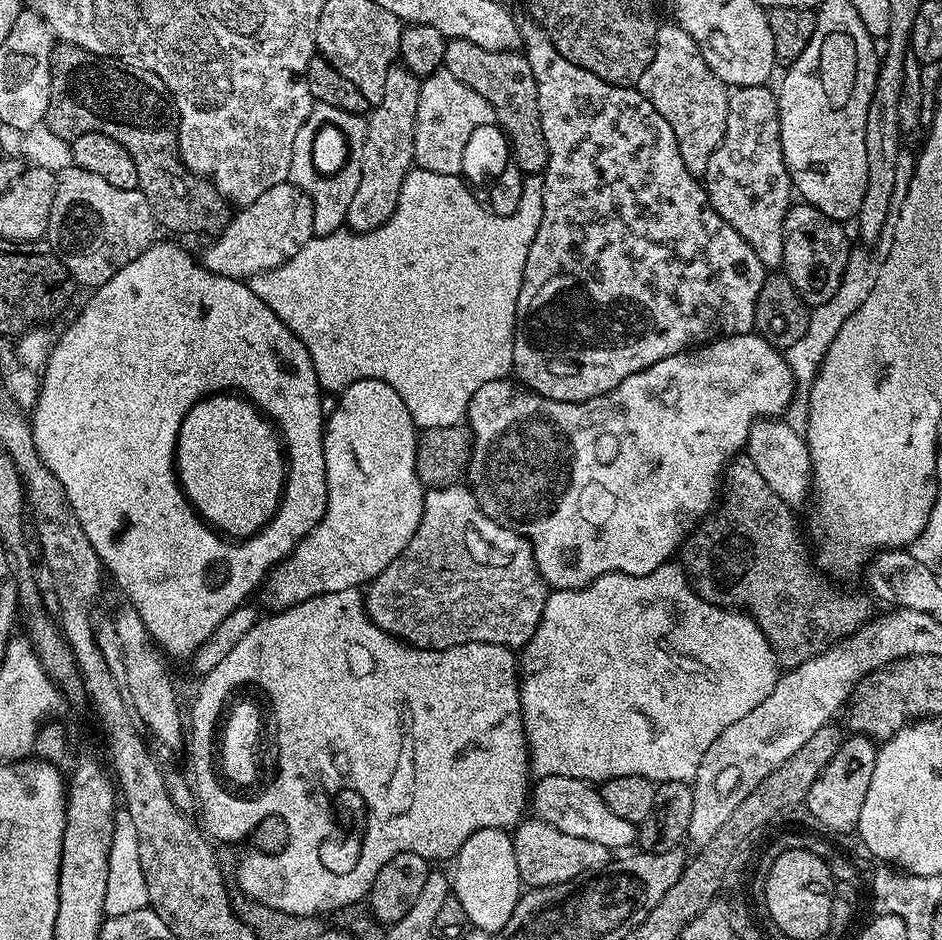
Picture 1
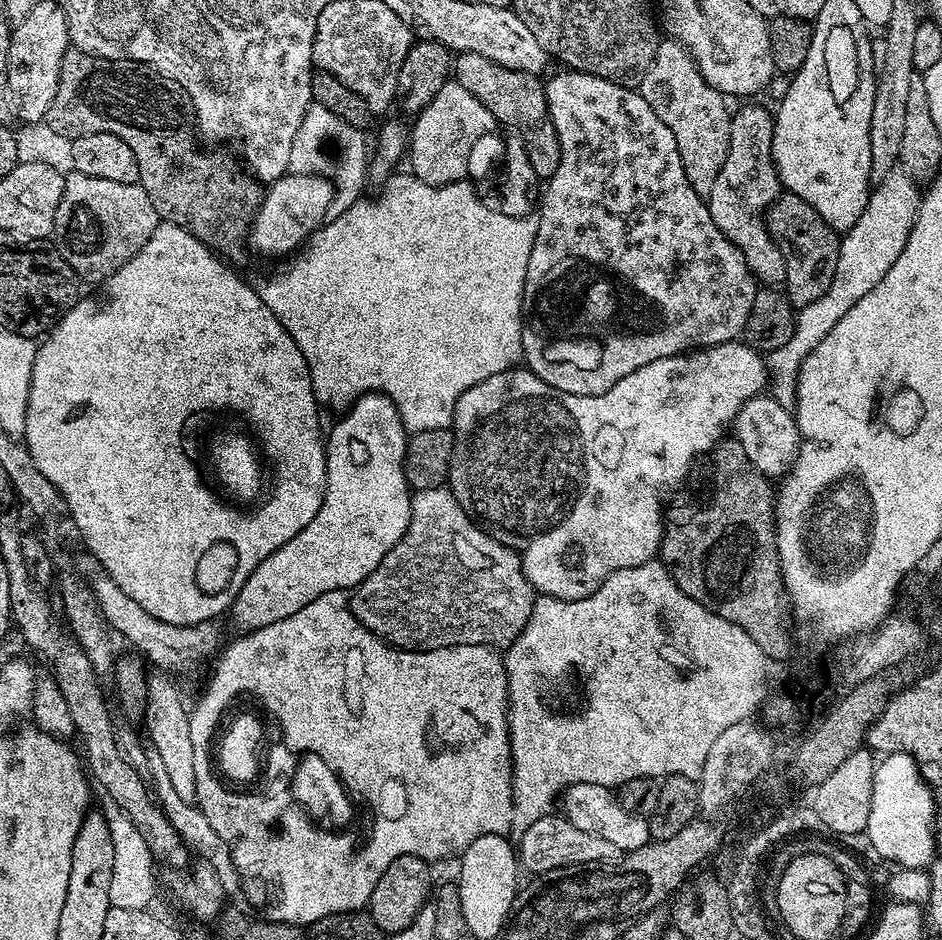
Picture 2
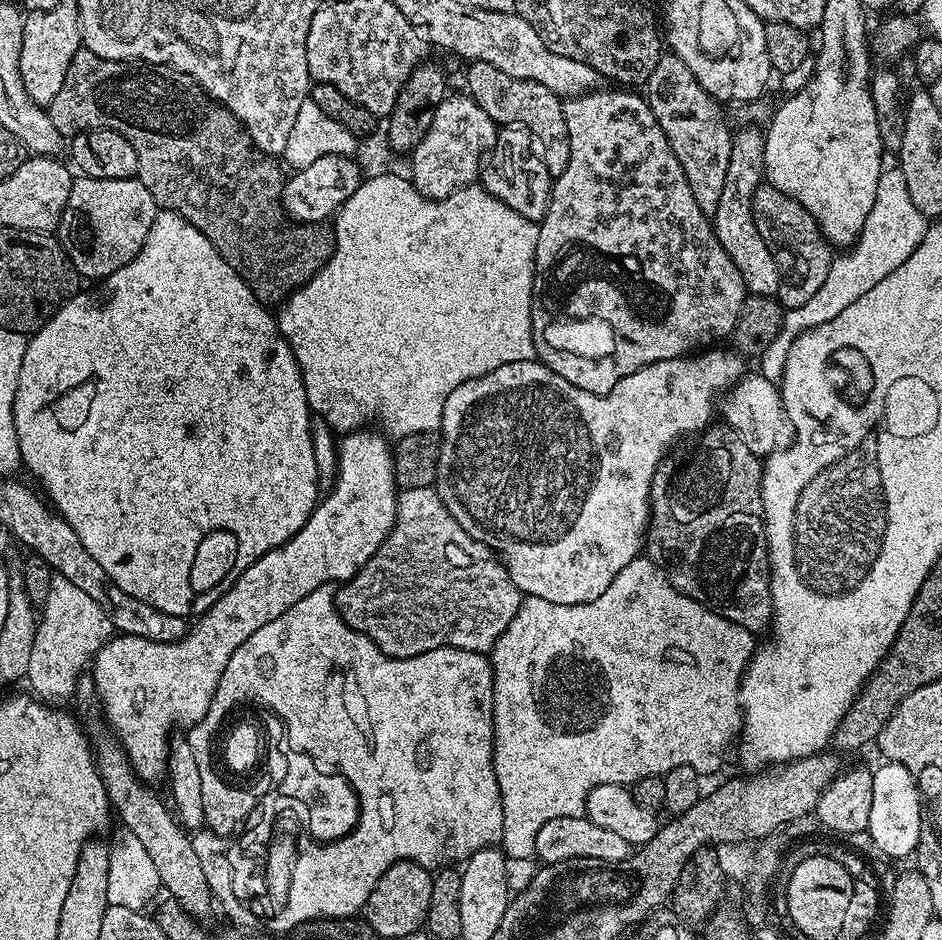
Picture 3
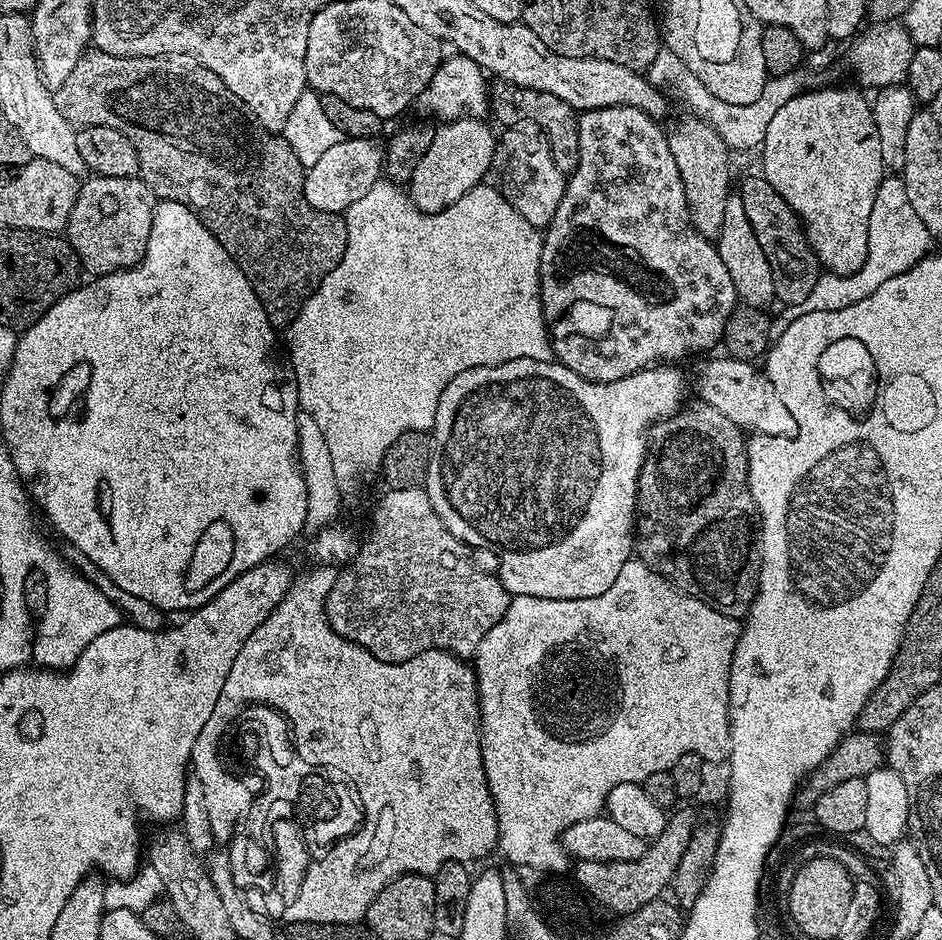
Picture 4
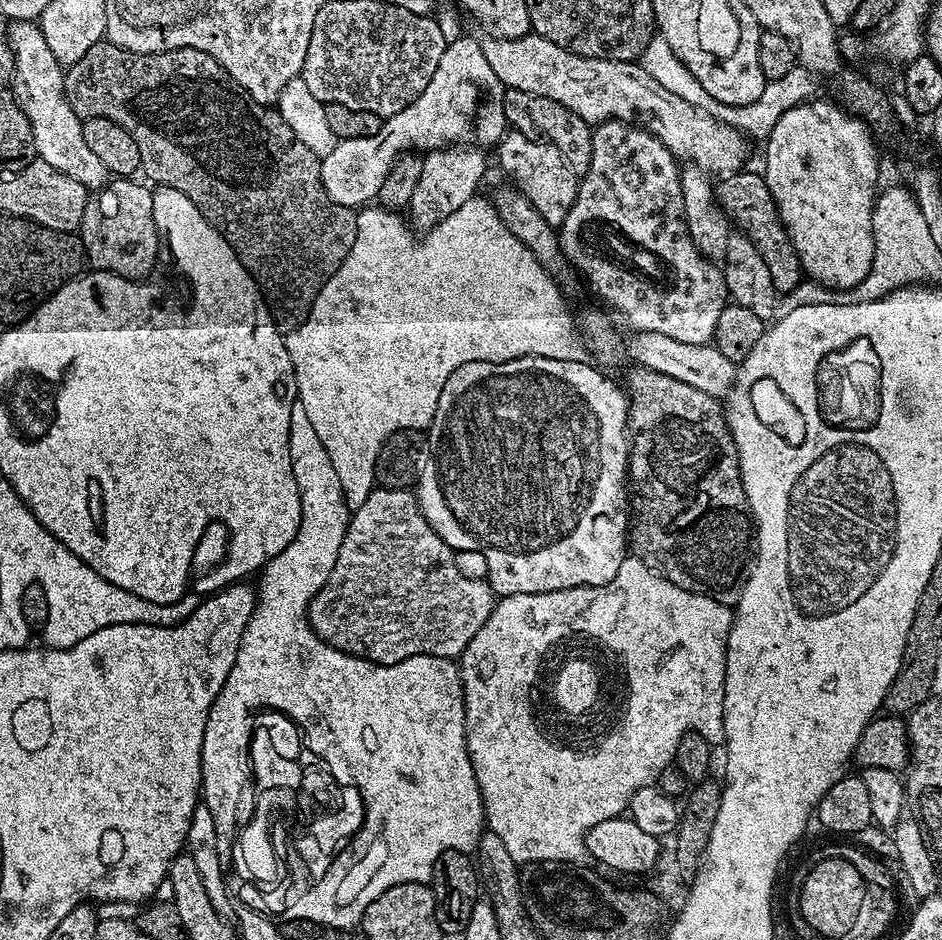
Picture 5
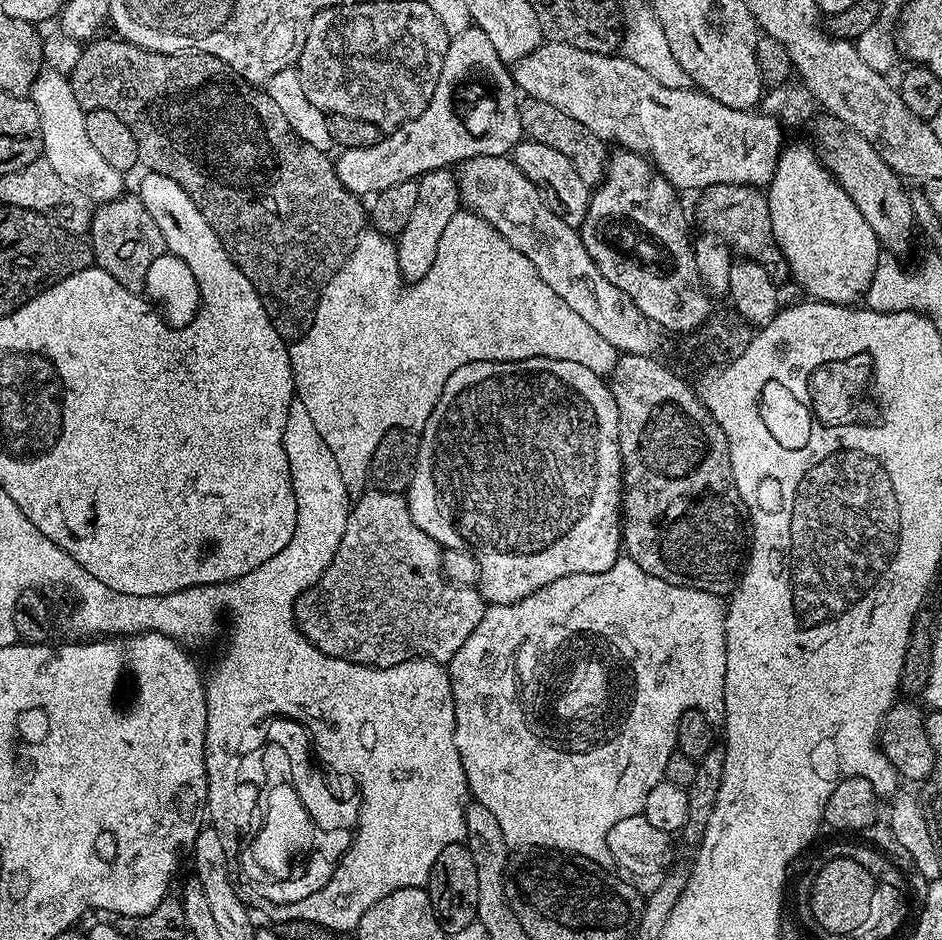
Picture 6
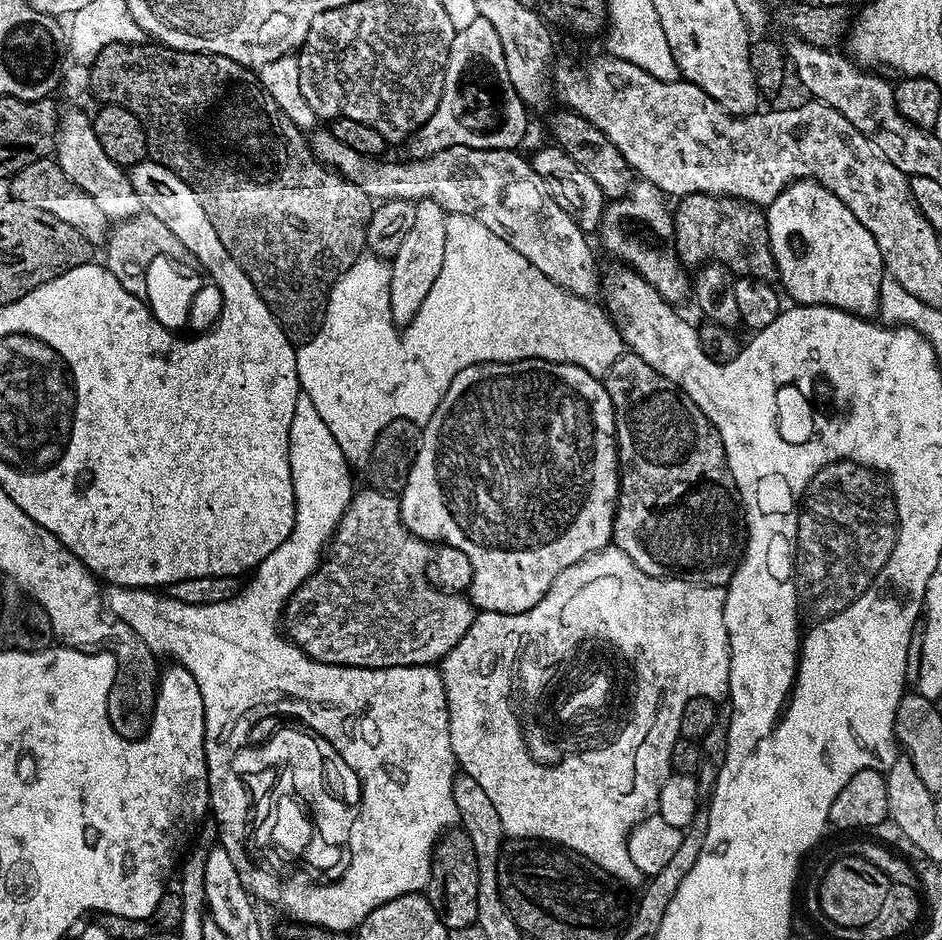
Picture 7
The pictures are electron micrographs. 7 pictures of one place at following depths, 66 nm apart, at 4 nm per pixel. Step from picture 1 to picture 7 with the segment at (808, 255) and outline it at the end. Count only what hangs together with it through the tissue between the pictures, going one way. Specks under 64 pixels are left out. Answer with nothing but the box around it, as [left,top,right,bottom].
[672,196,777,282]

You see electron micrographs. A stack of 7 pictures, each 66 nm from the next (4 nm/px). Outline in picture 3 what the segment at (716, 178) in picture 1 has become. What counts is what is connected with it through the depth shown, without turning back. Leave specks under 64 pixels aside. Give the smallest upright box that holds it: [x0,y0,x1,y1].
[711,128,780,296]

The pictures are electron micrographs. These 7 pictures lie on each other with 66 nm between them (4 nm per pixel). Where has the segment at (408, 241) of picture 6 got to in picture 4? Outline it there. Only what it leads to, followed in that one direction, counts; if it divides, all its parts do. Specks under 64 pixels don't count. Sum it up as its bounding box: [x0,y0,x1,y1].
[406,118,497,212]

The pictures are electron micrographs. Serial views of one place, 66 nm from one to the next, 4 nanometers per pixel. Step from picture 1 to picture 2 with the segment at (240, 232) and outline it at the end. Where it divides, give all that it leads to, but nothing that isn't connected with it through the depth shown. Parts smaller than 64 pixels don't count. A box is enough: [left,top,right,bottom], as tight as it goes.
[246,172,333,256]

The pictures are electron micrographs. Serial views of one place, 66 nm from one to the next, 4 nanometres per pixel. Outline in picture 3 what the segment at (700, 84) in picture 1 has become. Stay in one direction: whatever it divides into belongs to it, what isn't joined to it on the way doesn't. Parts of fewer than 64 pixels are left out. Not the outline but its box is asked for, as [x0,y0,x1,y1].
[646,54,733,217]

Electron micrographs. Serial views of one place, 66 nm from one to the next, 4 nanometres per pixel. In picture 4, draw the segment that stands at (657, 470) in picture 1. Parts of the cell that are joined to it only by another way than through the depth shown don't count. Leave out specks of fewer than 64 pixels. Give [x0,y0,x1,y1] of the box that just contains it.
[426,358,690,600]

